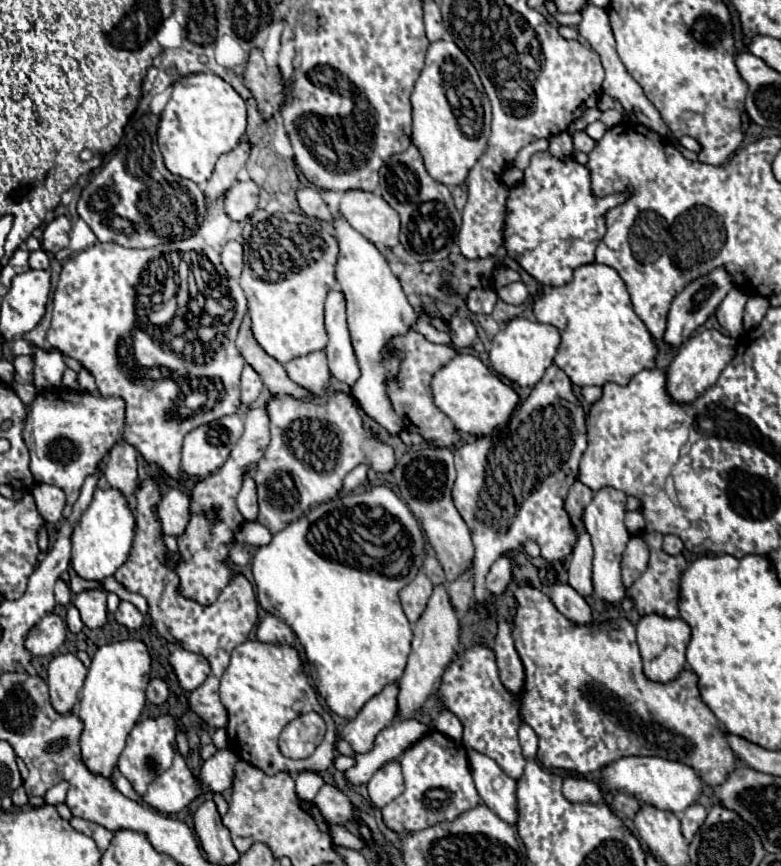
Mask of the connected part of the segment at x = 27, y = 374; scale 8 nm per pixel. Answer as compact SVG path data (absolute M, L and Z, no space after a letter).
M17 356L15 362L13 362L13 366L15 366L17 376L23 382L27 382L27 384L33 382L33 358L31 356Z

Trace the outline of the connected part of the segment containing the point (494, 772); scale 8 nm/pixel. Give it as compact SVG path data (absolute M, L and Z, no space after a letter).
M467 748L469 766L481 800L491 812L495 812L507 824L517 822L517 800L515 800L515 780L503 774L495 760L485 754Z

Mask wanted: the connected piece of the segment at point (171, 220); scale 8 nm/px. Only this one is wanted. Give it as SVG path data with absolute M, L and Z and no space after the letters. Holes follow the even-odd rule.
M145 112L135 116L121 138L115 156L99 168L93 180L83 188L77 202L79 216L91 226L99 242L115 242L125 248L151 248L171 240L183 240L195 234L199 218L205 214L205 196L197 184L171 174L157 146L159 114ZM119 222L141 224L143 236L117 232Z

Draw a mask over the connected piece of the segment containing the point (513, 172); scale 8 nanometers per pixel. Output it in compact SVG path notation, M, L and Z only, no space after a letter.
M509 166L509 168L505 170L505 174L503 174L503 182L505 182L509 188L517 186L521 180L523 180L523 170L519 170L519 168L515 168L515 166Z

